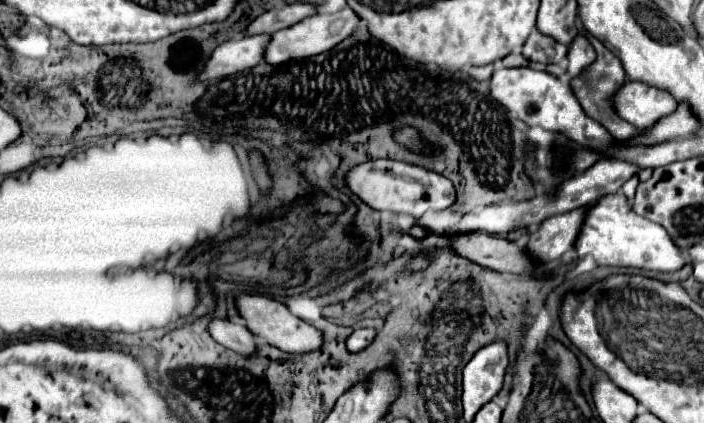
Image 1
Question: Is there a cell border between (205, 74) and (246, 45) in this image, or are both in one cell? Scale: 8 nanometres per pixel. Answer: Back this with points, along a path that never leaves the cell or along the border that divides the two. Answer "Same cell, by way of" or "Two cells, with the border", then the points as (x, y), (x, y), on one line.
Same cell, by way of (238, 48)

